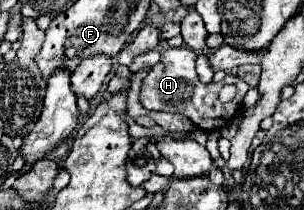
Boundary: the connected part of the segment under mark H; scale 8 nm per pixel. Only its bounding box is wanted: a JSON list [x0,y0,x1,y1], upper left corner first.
[141,47,249,131]

